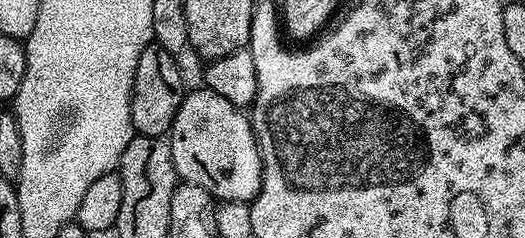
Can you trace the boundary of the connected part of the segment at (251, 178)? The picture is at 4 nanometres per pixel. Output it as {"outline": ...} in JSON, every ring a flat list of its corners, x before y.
{"outline":[[206,87,198,88,192,93,190,90,184,96,181,107,177,107,177,115,171,124,169,144,176,178,180,182,188,181,197,187,205,187,205,191,212,193,220,202,243,201,243,203,249,203,259,193,263,168,248,114,240,106,229,103,229,99,217,95,217,91]]}

